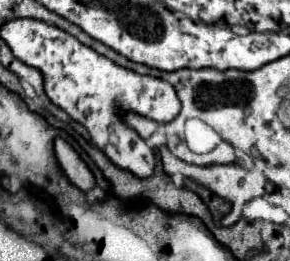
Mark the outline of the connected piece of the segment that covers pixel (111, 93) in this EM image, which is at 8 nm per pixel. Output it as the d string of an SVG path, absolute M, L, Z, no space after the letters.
M19 19L19 61L43 71L47 97L89 131L91 141L111 159L113 165L137 175L139 179L147 179L155 171L155 155L139 133L123 121L121 113L137 113L151 117L153 121L167 123L181 111L179 97L171 83L139 75L115 65L97 51L89 51L93 49L55 25L39 19Z

